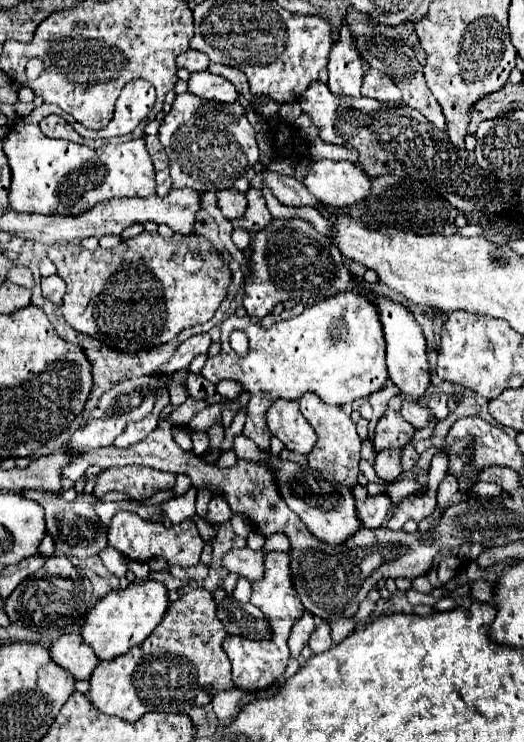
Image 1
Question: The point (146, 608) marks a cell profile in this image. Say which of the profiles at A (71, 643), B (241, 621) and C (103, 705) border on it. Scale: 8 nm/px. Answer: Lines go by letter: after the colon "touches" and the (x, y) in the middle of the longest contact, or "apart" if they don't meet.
A: touches (89, 645)
B: apart
C: touches (143, 640)

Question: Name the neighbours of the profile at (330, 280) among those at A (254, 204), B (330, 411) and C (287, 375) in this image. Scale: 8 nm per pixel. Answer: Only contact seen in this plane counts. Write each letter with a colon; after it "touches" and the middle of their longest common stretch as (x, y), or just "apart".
A: touches (263, 228)
B: apart
C: touches (344, 291)

